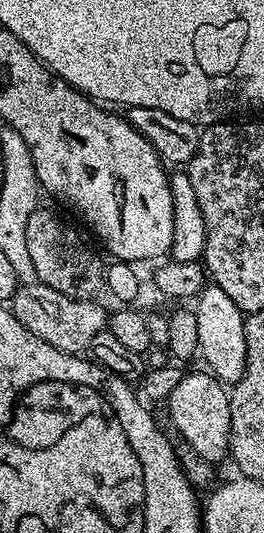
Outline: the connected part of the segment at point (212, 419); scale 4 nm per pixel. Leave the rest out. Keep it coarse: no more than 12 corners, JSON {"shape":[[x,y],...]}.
{"shape":[[208,372],[184,373],[167,414],[192,455],[231,452],[231,396]]}

